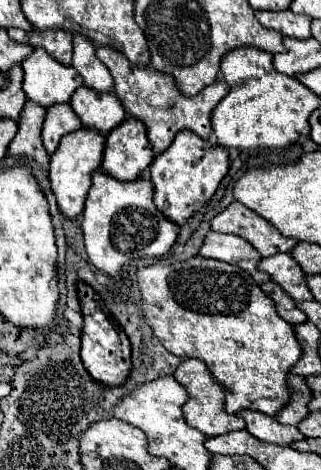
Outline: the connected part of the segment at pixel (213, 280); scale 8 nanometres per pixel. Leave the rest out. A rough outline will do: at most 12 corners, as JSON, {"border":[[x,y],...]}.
{"border":[[137,269],[143,315],[229,413],[275,417],[303,349],[249,273]]}

